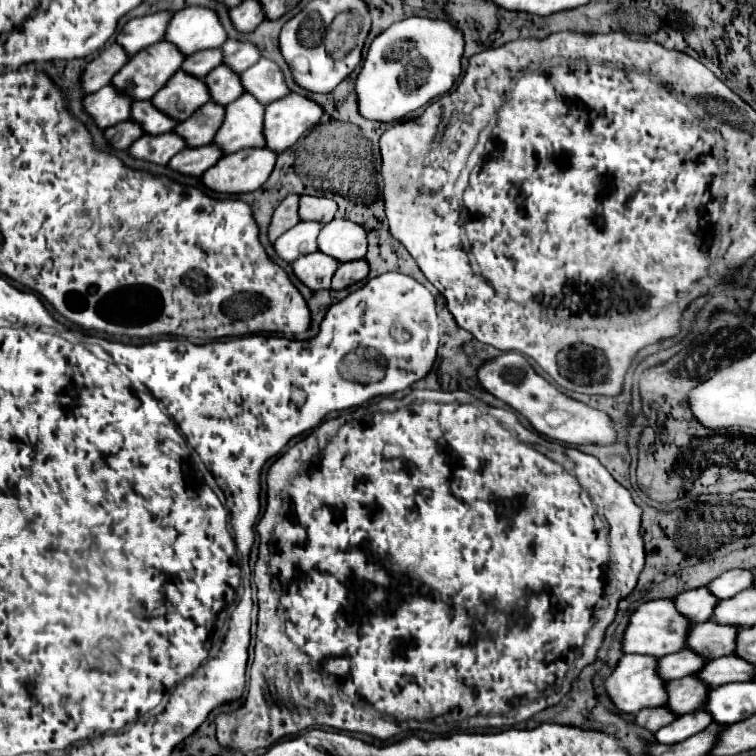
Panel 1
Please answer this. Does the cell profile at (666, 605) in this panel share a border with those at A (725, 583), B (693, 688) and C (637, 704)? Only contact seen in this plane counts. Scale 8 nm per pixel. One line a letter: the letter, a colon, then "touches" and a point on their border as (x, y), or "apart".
A: apart
B: apart
C: touches (643, 653)

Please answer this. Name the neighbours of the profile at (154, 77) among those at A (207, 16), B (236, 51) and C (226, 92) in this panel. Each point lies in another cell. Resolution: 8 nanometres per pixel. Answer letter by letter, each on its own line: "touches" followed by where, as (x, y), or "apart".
A: touches (177, 46)
B: apart
C: apart

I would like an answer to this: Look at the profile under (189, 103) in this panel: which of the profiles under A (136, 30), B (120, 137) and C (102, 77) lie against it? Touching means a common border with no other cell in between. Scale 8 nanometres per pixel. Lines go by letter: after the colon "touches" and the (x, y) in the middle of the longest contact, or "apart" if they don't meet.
A: apart
B: apart
C: apart

